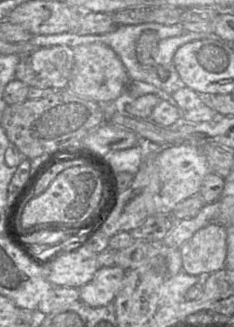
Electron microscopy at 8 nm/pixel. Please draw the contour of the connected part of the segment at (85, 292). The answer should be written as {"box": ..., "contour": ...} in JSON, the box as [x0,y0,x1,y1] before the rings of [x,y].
{"box":[79,266,126,307],"contour":[[[119,266],[100,267],[94,277],[79,288],[80,301],[90,307],[112,303],[120,292],[126,271]]]}

